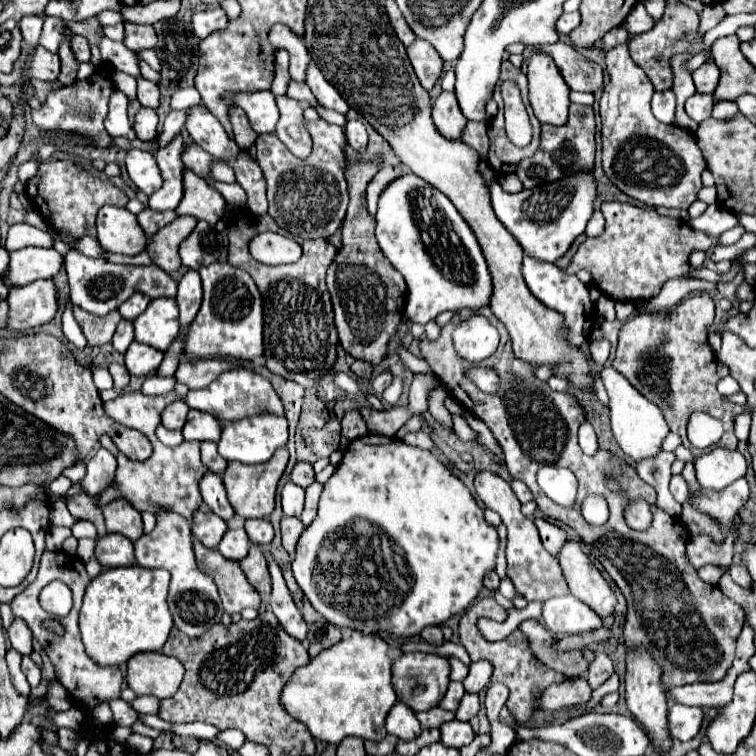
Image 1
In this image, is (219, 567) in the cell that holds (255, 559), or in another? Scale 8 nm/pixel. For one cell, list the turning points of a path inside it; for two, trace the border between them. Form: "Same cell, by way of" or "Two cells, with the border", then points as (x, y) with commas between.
Two cells, with the border (239, 561), (247, 580), (264, 599)

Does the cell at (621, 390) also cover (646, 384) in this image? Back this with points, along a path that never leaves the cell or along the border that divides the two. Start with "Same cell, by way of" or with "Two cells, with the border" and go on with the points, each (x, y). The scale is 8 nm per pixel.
Two cells, with the border (612, 365), (647, 400), (650, 400), (660, 408), (670, 428), (670, 433)

